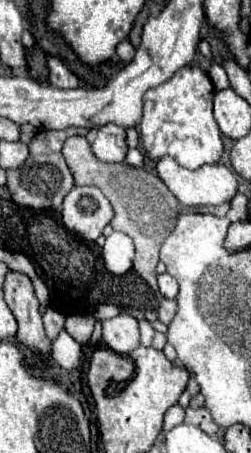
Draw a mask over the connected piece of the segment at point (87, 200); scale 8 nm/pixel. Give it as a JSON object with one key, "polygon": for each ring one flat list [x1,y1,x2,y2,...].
{"polygon":[[75,186,63,200,63,224,73,236,87,242,97,240,113,218,113,208,95,186]]}

